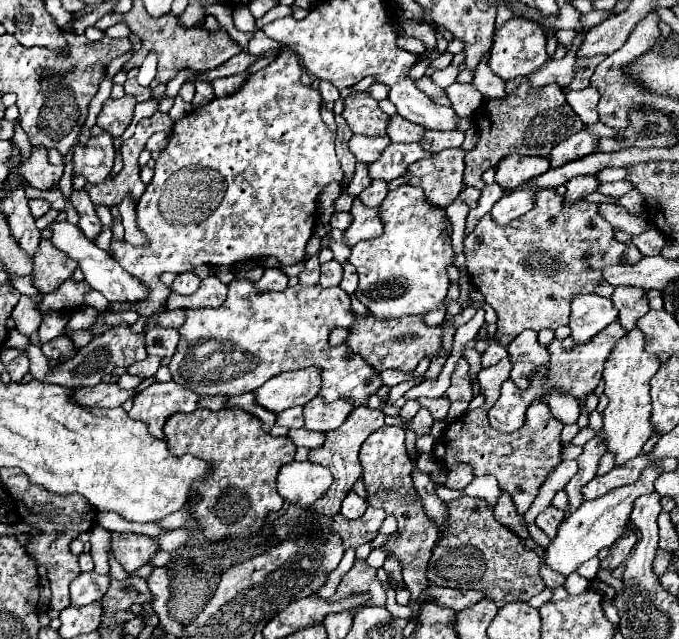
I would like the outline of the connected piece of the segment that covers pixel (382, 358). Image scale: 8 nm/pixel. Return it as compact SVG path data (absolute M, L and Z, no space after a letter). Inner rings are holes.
M355 313L355 323L349 327L345 345L349 345L349 349L361 353L361 357L365 357L365 361L377 373L381 373L385 369L397 369L403 373L411 373L411 371L415 371L415 367L421 359L439 357L441 327L425 325L423 315L407 315L407 317L399 317L399 319L377 319L371 313L367 313L367 315Z

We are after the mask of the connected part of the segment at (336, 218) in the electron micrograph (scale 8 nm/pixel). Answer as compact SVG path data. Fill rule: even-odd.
M333 213L329 225L331 225L331 227L337 227L337 229L341 229L341 231L345 231L345 229L349 227L349 221L353 221L351 213Z

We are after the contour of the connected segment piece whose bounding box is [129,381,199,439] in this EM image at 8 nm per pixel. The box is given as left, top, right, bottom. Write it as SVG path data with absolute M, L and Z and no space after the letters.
M175 381L167 383L151 383L133 399L133 409L129 415L133 419L143 421L149 427L153 437L165 439L163 425L173 413L191 413L197 407L199 395L191 393L189 389L181 389Z

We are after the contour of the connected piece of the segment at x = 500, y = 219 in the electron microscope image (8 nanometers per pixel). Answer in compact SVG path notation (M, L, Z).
M515 189L513 193L505 193L491 209L491 217L499 223L505 225L513 221L515 217L521 217L523 213L531 211L535 205L535 189Z

